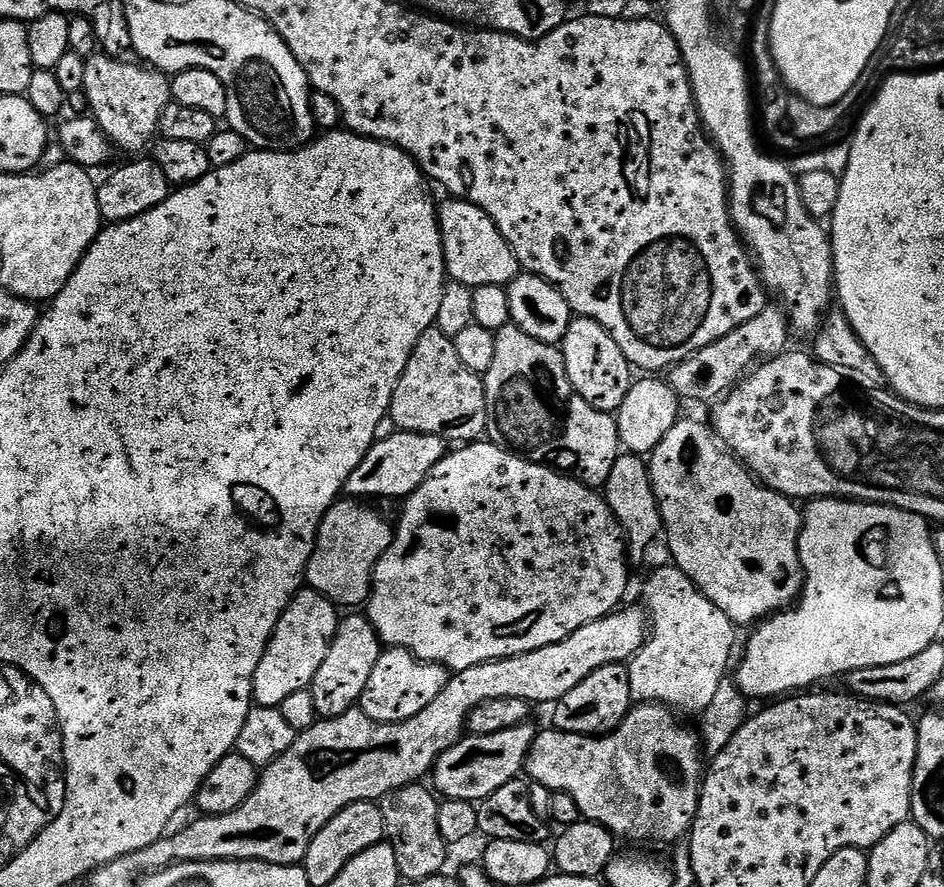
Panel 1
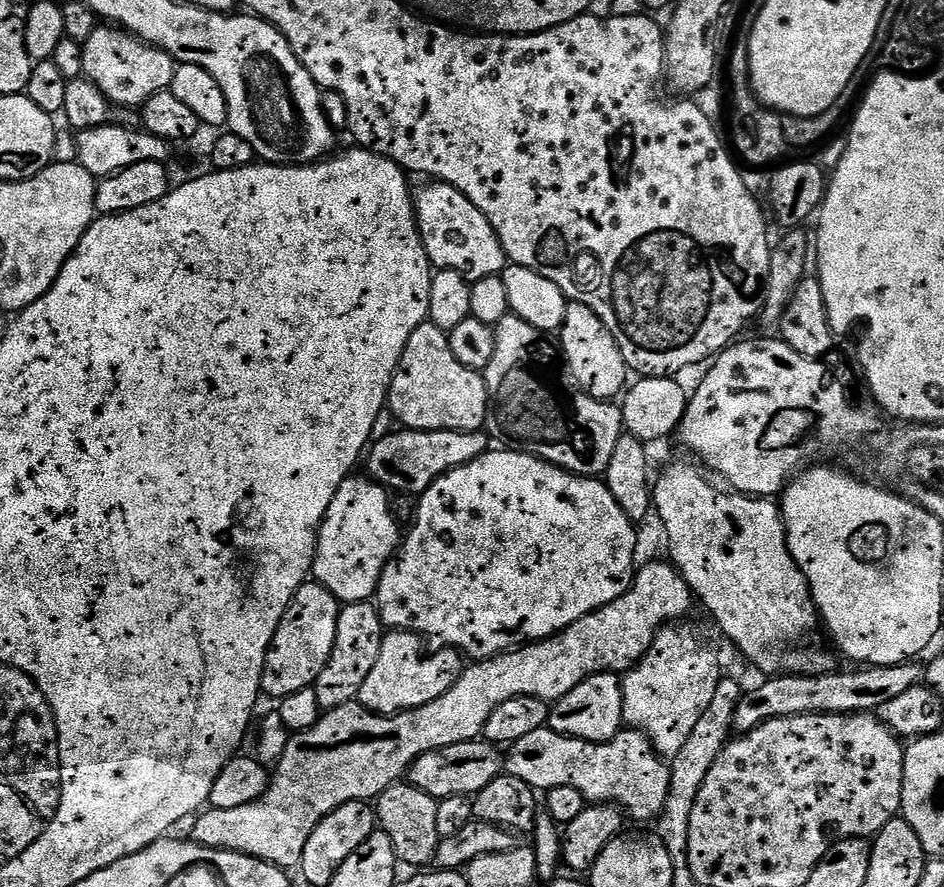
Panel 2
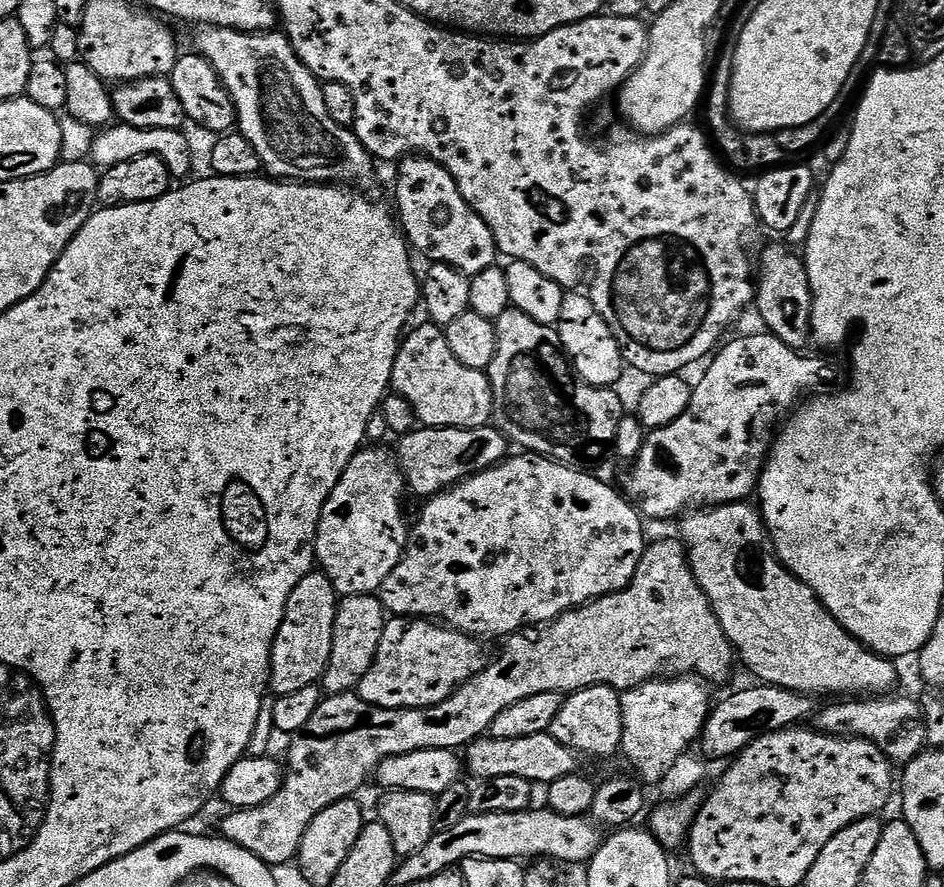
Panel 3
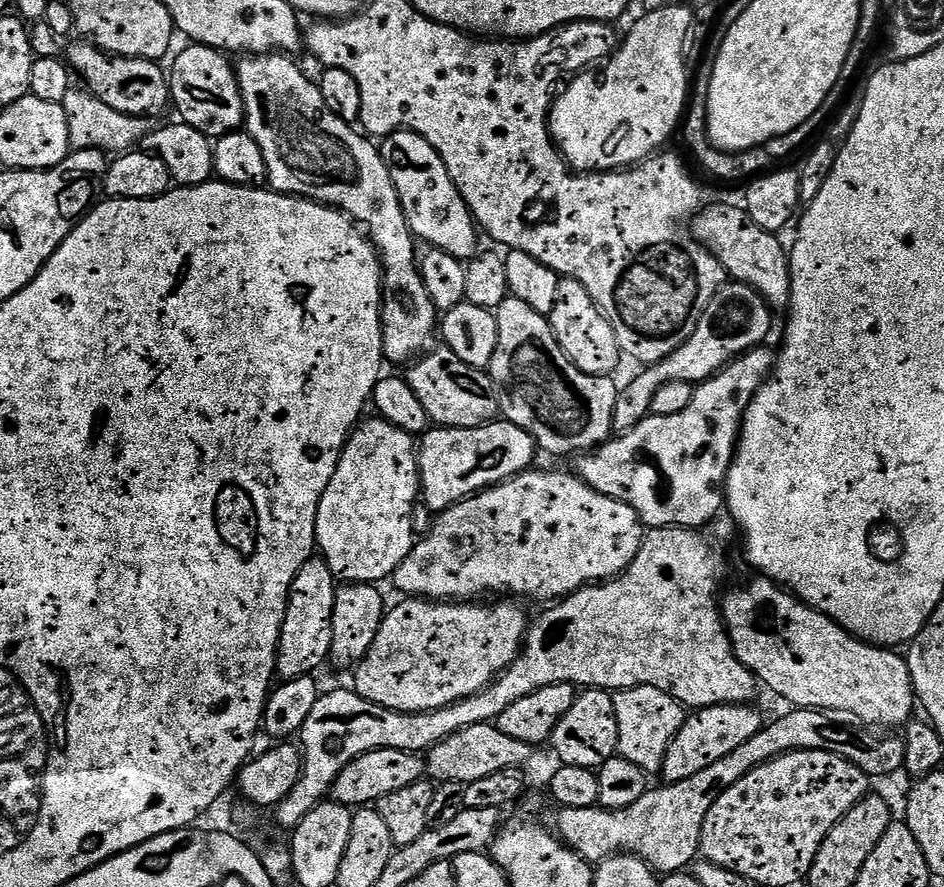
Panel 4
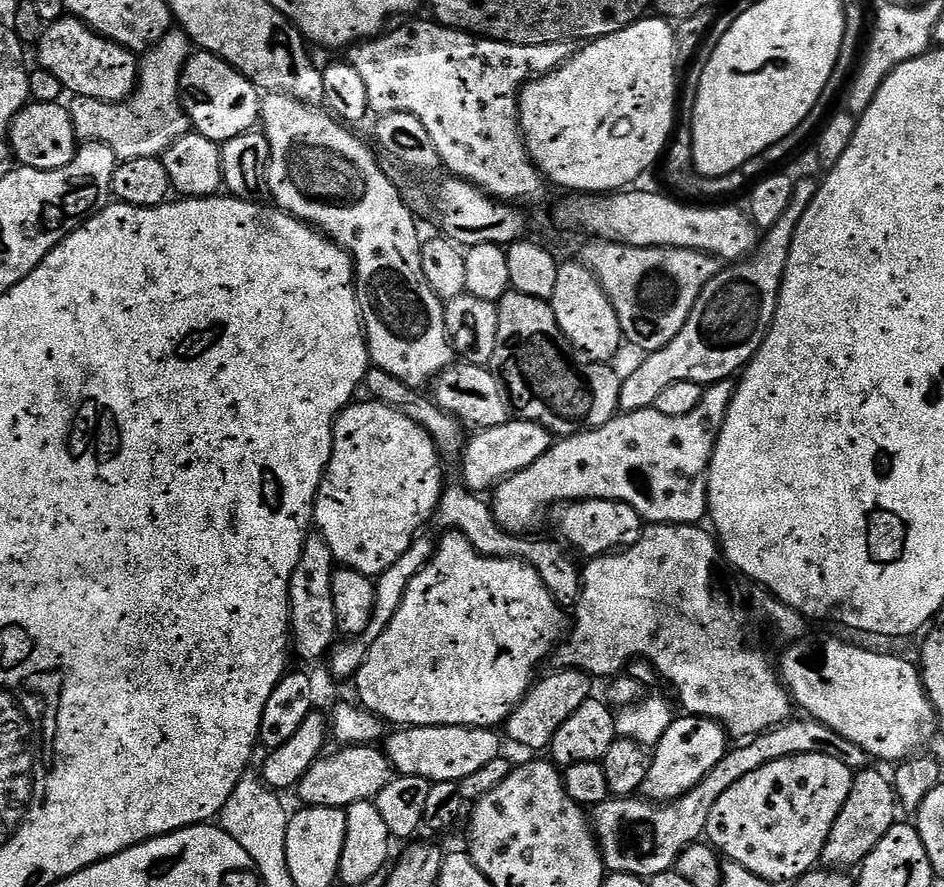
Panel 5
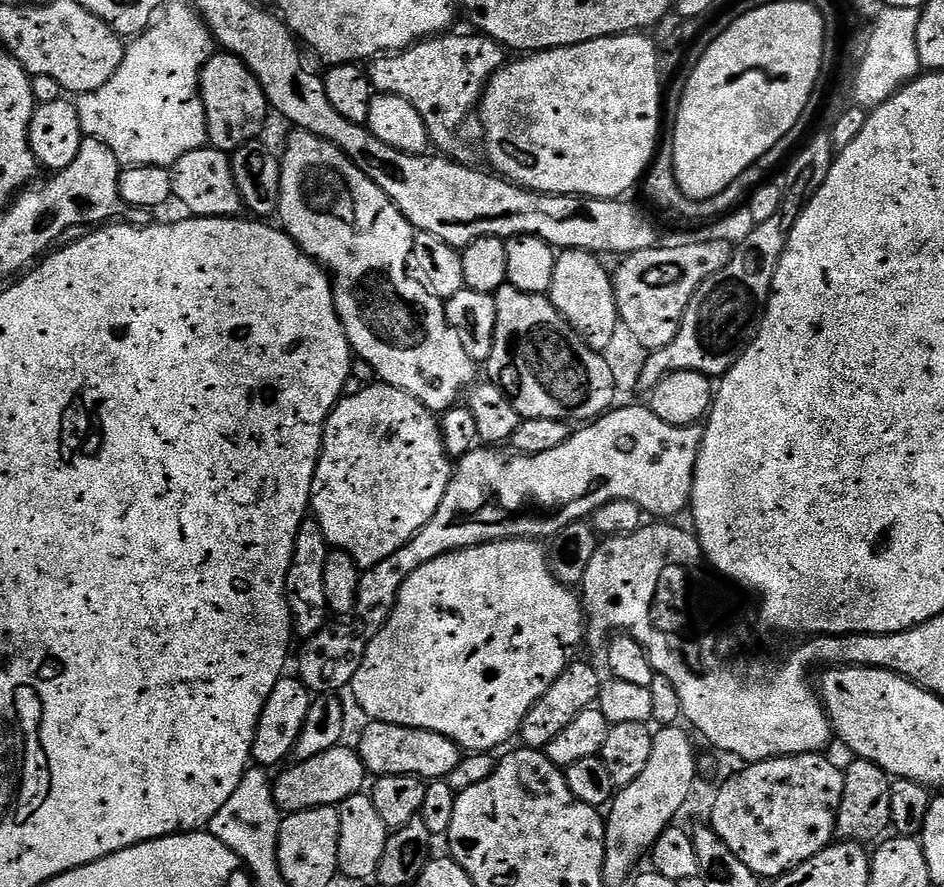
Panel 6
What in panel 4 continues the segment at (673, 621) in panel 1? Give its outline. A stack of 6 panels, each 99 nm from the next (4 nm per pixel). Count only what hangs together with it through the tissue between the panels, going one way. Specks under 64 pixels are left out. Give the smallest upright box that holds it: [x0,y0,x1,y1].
[613,687,688,774]

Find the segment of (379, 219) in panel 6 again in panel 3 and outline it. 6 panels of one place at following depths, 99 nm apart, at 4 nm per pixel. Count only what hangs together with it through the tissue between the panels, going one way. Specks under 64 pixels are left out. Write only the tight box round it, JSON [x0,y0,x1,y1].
[195,27,373,186]

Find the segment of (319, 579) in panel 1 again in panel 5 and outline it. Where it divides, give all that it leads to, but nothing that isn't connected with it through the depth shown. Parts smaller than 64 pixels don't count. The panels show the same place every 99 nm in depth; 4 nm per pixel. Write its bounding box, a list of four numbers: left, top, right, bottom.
[314,398,445,578]

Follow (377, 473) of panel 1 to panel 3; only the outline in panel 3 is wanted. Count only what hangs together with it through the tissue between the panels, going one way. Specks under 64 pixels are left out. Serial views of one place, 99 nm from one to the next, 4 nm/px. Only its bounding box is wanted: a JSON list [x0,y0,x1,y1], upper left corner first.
[394,427,510,498]

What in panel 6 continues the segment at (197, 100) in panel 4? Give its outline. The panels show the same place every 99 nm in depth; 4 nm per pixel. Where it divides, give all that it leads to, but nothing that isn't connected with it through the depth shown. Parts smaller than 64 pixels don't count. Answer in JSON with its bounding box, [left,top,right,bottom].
[200,51,270,154]

